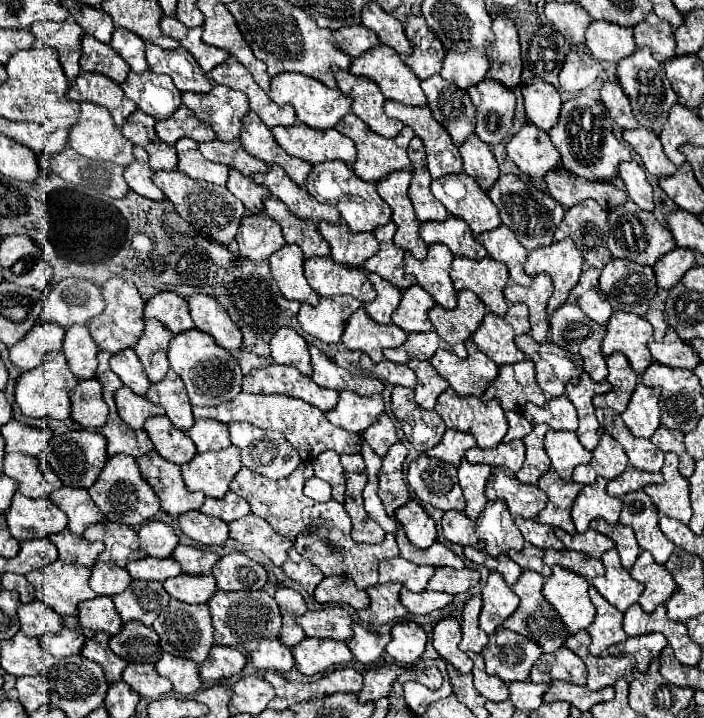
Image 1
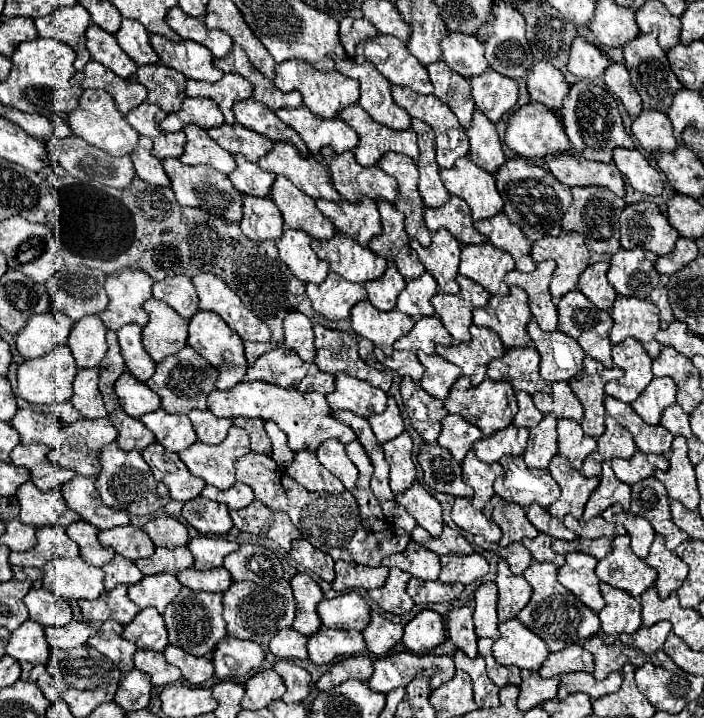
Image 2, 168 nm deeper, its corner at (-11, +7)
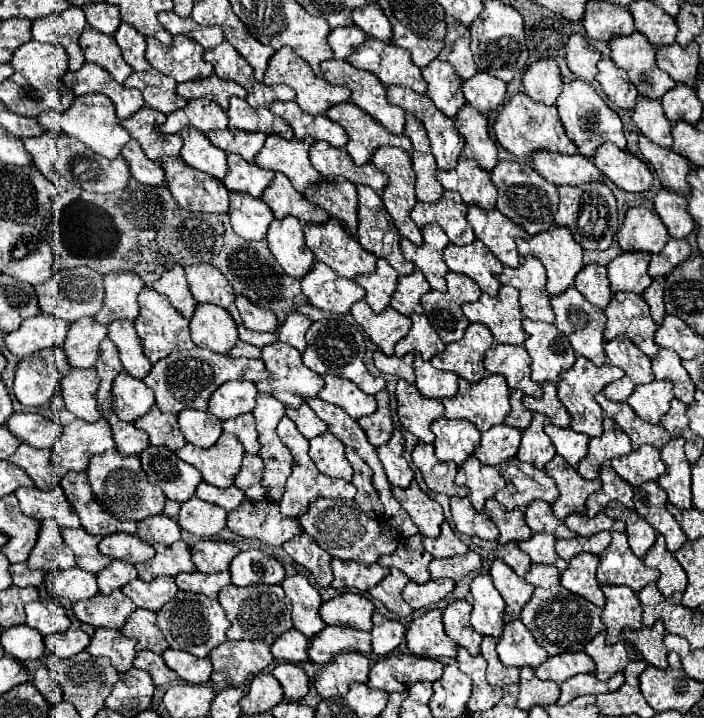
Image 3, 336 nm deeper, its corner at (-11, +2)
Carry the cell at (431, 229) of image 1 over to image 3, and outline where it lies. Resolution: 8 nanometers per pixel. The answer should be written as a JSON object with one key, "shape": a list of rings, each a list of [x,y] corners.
{"shape":[[[445,192],[437,204],[417,202],[411,210],[411,218],[419,228],[439,224],[453,244],[471,244],[475,240],[467,224],[467,206],[455,192]]]}

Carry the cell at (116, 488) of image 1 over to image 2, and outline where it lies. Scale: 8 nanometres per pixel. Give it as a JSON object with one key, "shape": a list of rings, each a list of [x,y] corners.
{"shape":[[[109,443],[101,449],[99,461],[101,473],[95,479],[95,487],[107,507],[127,511],[131,515],[153,515],[171,499],[167,487],[153,479],[149,465],[141,457],[141,451],[121,451],[117,443]]]}

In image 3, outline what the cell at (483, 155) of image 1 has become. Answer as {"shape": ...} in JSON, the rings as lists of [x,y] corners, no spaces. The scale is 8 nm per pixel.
{"shape":[[[465,104],[455,118],[455,128],[465,136],[465,156],[475,160],[483,170],[491,172],[497,164],[497,144],[489,136],[487,118],[473,106]]]}

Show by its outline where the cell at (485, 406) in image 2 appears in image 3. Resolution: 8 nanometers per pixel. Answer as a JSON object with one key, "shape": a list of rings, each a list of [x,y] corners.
{"shape":[[[487,374],[477,384],[459,380],[459,392],[441,402],[445,406],[445,418],[469,420],[479,432],[503,424],[511,412],[509,386],[501,374]]]}

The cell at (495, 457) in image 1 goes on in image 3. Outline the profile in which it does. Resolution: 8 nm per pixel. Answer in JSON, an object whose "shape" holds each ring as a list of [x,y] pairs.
{"shape":[[[499,424],[499,426],[493,426],[491,430],[481,434],[481,444],[477,446],[475,456],[483,464],[497,466],[517,454],[519,442],[521,442],[519,430],[515,430],[507,424]]]}

